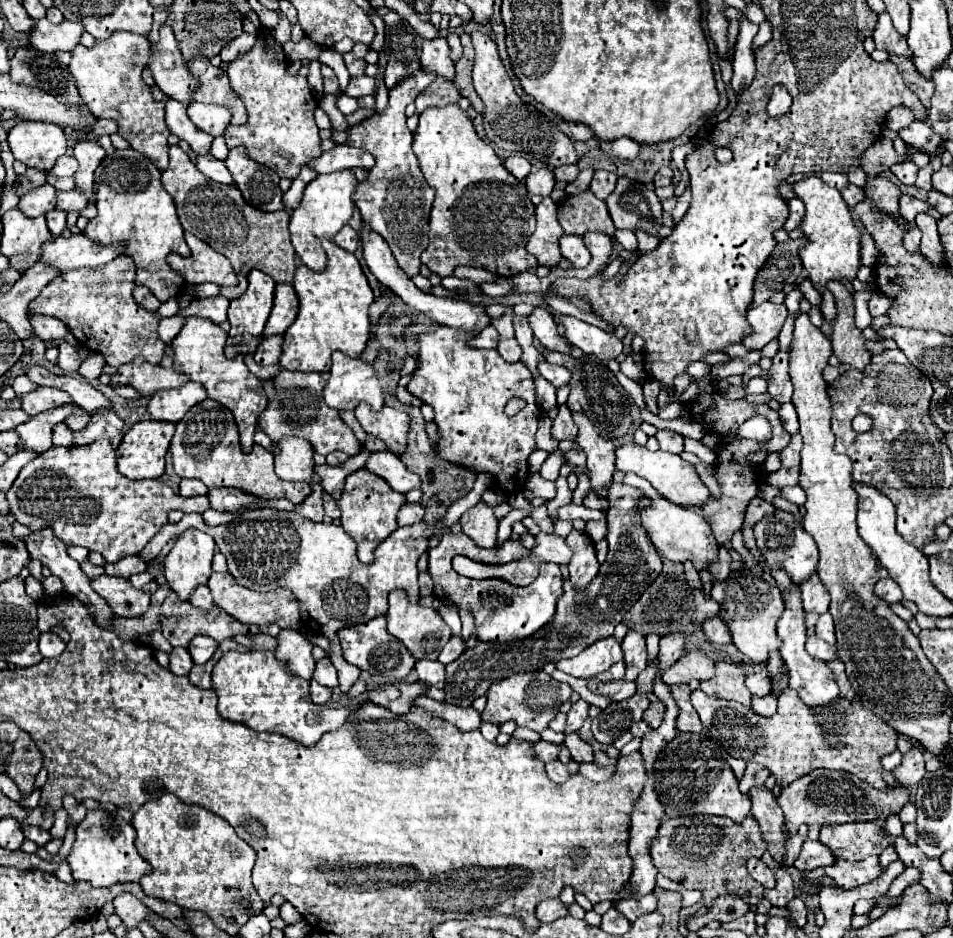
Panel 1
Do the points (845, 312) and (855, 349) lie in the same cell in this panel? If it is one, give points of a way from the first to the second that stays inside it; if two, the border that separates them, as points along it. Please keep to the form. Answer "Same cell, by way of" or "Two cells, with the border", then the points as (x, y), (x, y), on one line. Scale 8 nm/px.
Same cell, by way of (846, 331)

